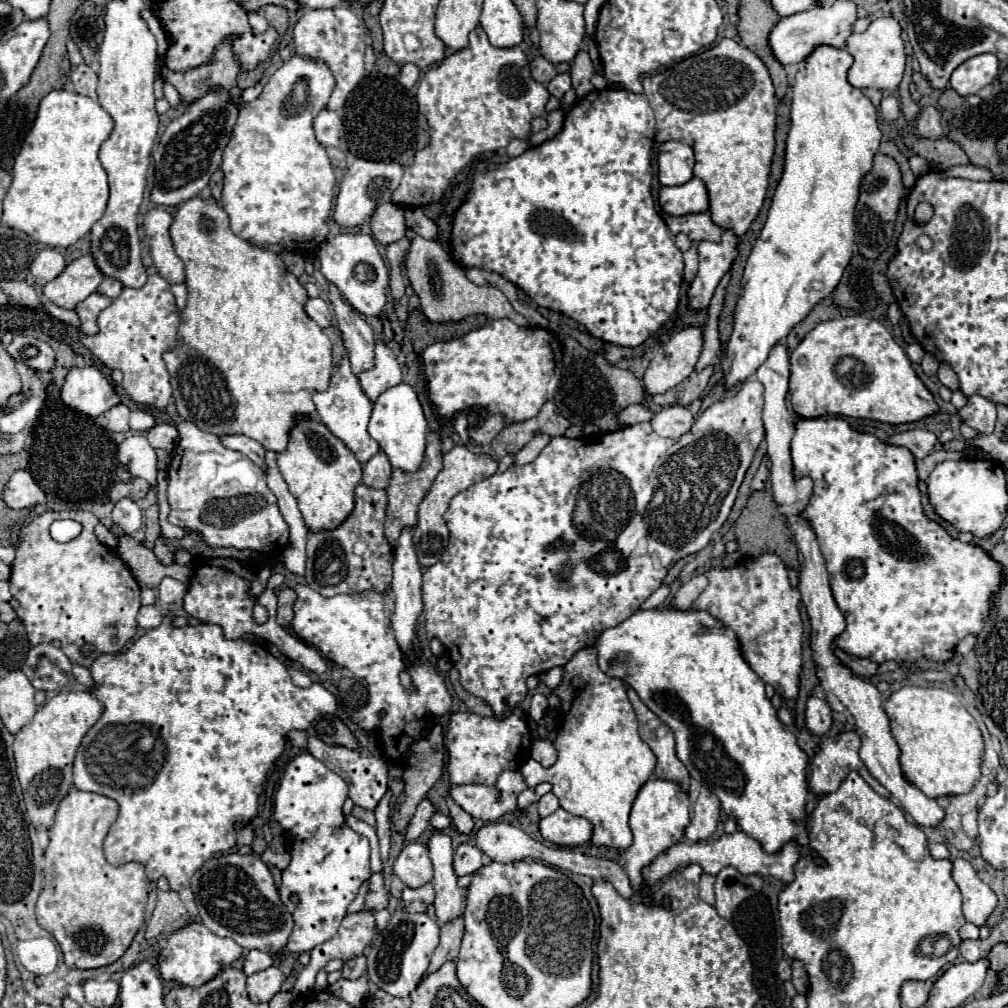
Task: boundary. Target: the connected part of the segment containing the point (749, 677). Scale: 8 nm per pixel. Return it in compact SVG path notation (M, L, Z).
M677 607L639 609L621 625L603 631L595 649L599 669L633 687L639 699L671 727L677 757L687 767L691 779L715 793L723 811L735 819L749 837L761 841L767 853L779 851L783 843L791 839L797 839L807 849L807 755L799 749L793 731L779 721L771 699L765 695L765 683L743 657L735 631L725 629L725 625L707 611L681 611Z

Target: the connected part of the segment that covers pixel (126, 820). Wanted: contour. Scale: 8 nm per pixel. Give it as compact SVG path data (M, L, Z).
M165 617L165 621L157 627L141 635L125 653L117 655L101 655L93 667L91 667L93 681L97 689L93 695L105 705L103 717L91 727L91 731L83 737L81 747L75 757L73 767L73 781L75 787L81 791L95 791L101 795L107 795L119 803L119 817L111 825L109 835L105 837L105 857L113 865L123 865L129 861L137 861L145 867L147 877L151 881L157 881L159 877L167 877L173 891L181 891L183 887L189 887L189 879L193 873L215 853L225 853L235 845L237 831L243 829L251 819L257 817L257 799L263 791L263 781L273 765L273 761L283 753L285 749L285 737L293 729L307 729L313 719L319 715L335 715L337 713L337 701L335 695L329 693L321 683L311 683L311 687L301 689L295 687L287 669L279 659L275 659L269 651L265 651L261 645L255 645L245 639L223 639L219 625L185 625L185 627L173 627L171 619Z

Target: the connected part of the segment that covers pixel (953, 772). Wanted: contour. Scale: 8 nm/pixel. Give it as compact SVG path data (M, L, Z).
M901 687L883 705L889 721L891 733L901 749L901 769L915 787L919 787L927 797L949 797L971 791L979 781L979 765L983 755L983 739L977 721L961 705L957 695L945 689L925 689L925 687Z

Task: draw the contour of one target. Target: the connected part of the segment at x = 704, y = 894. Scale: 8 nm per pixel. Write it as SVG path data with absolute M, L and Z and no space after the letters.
M701 875L701 883L699 883L699 893L701 893L701 899L705 903L715 903L715 877L711 875Z

